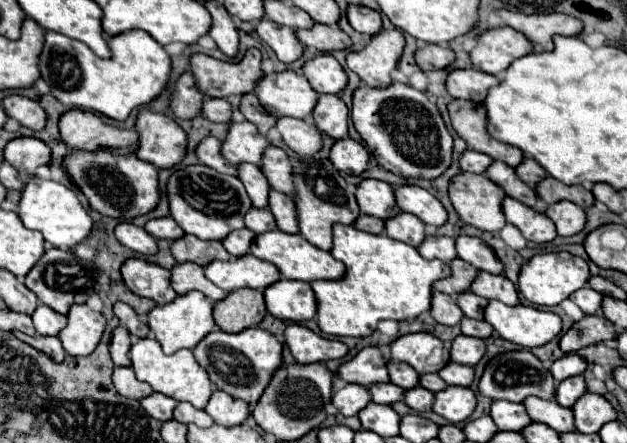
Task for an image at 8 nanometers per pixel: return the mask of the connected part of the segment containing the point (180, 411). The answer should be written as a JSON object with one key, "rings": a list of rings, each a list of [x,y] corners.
{"rings":[[[178,403],[174,407],[174,419],[180,421],[180,423],[194,423],[194,425],[200,425],[200,427],[210,427],[214,423],[204,411],[192,407],[190,403]]]}

